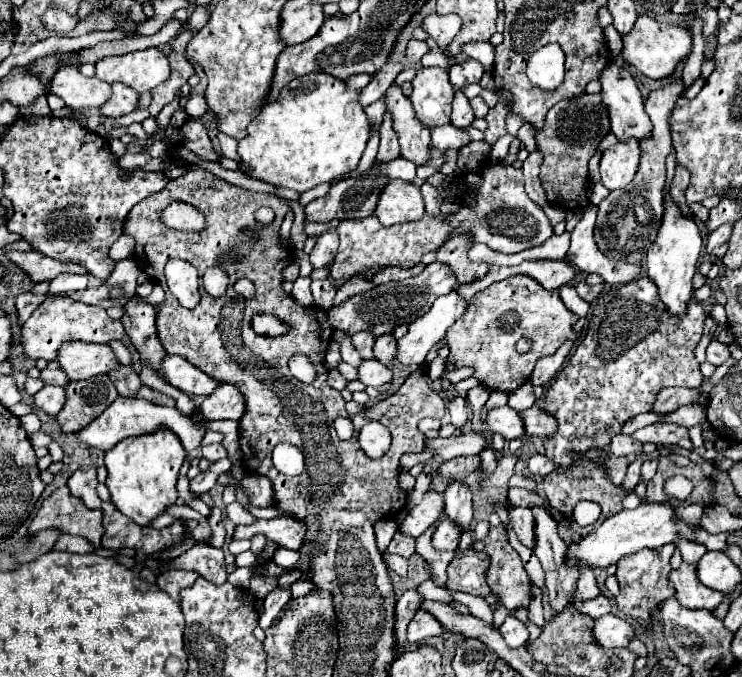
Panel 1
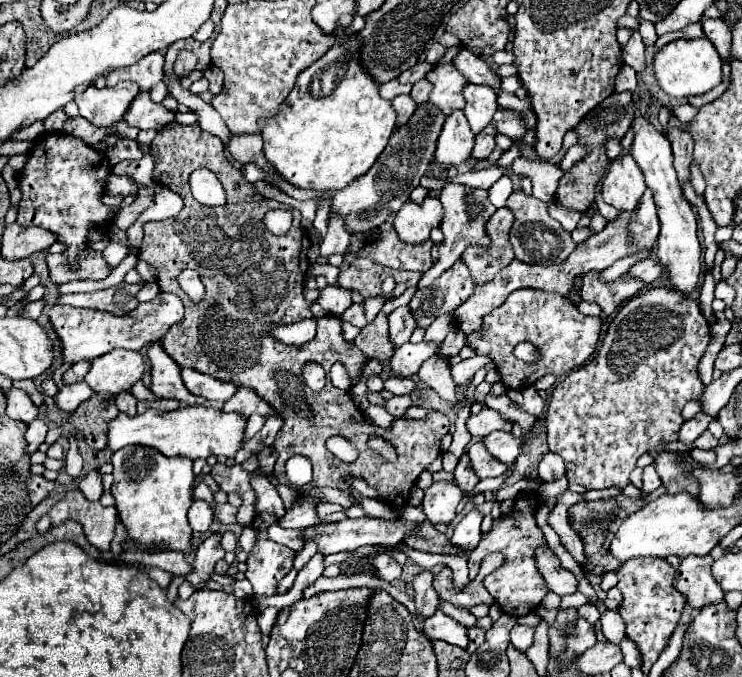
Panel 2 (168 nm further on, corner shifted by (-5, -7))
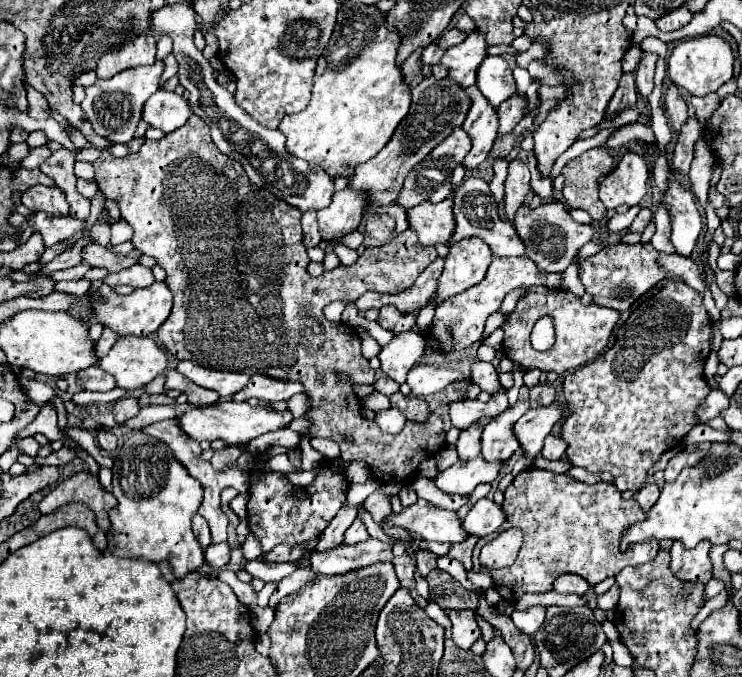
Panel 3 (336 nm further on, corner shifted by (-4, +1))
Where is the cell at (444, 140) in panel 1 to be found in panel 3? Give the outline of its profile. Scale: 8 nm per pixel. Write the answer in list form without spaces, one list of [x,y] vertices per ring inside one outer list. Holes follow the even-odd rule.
[[[514,94],[504,104],[500,104],[500,108],[498,108],[498,122],[500,122],[500,126],[498,126],[496,140],[500,140],[506,134],[510,134],[514,130],[514,126],[522,120],[522,116],[524,116],[524,100],[520,100],[518,94]]]

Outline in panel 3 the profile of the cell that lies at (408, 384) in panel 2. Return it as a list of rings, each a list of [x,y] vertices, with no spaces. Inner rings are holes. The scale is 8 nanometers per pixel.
[[[418,364],[412,368],[406,376],[406,384],[410,386],[410,392],[414,396],[428,396],[434,392],[440,392],[448,384],[462,380],[464,376],[456,370],[446,370],[446,368],[434,368],[434,366],[424,366]]]

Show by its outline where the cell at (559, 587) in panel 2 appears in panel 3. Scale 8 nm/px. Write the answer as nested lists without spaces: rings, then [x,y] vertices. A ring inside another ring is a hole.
[[[560,574],[554,582],[554,590],[562,592],[562,594],[580,594],[580,596],[584,596],[588,586],[590,584],[582,576],[576,576],[576,574]]]

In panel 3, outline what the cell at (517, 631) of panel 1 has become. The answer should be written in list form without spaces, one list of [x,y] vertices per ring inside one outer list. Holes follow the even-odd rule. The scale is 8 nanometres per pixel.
[[[532,606],[524,612],[520,610],[514,610],[512,612],[512,620],[516,624],[516,628],[526,634],[526,636],[534,636],[536,630],[542,626],[544,622],[544,614],[546,614],[546,608],[544,606]]]

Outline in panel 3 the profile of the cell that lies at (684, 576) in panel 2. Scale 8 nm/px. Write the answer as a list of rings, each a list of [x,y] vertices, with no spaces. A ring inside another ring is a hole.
[[[702,542],[696,548],[688,550],[682,544],[674,544],[670,550],[672,562],[670,562],[670,570],[674,572],[676,578],[684,580],[684,582],[694,582],[694,584],[708,584],[708,580],[712,578],[712,562],[708,558],[708,550],[710,550],[710,542]]]

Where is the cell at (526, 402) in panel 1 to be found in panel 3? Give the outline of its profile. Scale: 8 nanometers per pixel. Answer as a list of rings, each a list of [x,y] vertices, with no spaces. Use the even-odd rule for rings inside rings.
[[[538,384],[530,388],[530,408],[540,408],[552,404],[556,398],[556,390],[548,384]]]

